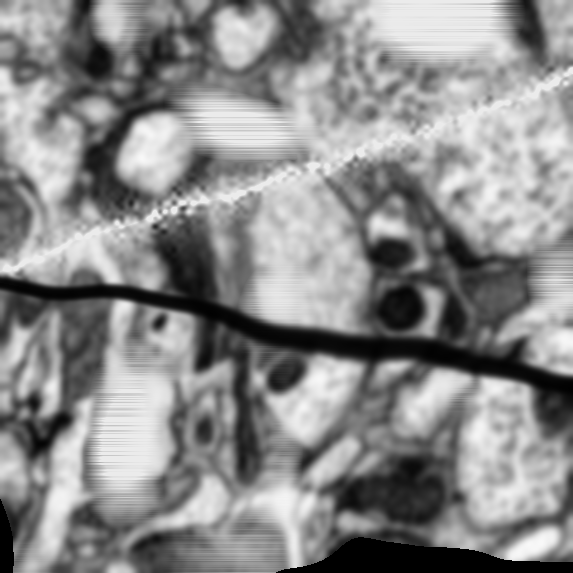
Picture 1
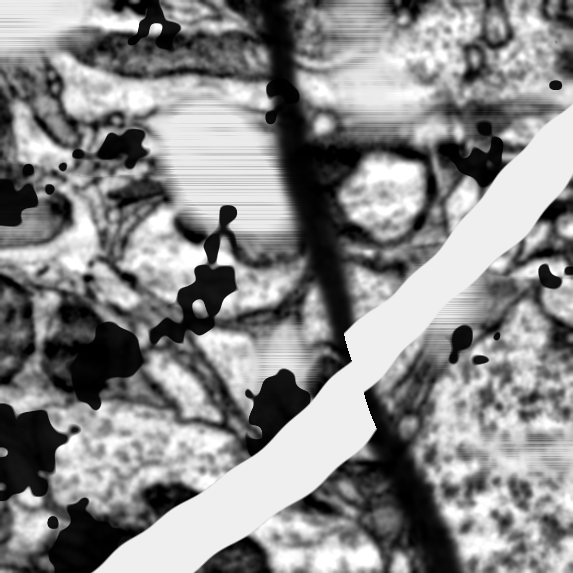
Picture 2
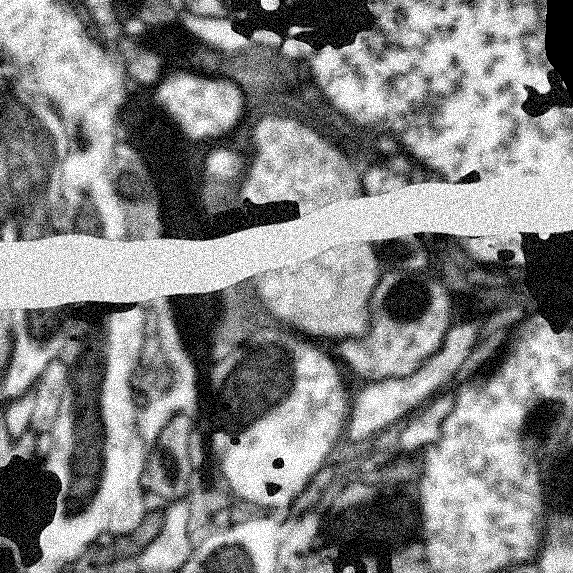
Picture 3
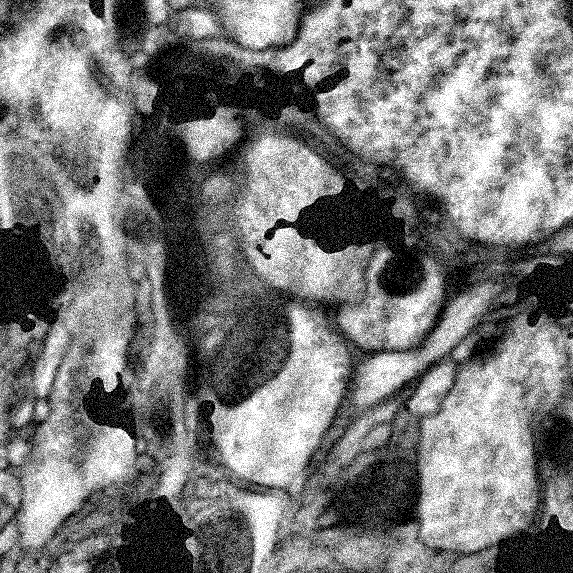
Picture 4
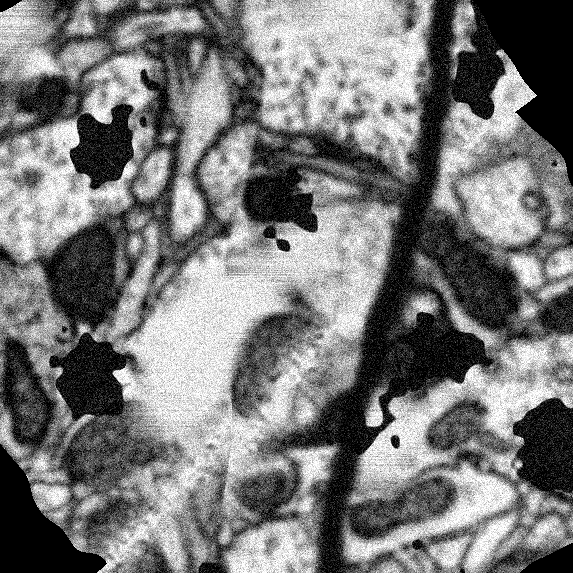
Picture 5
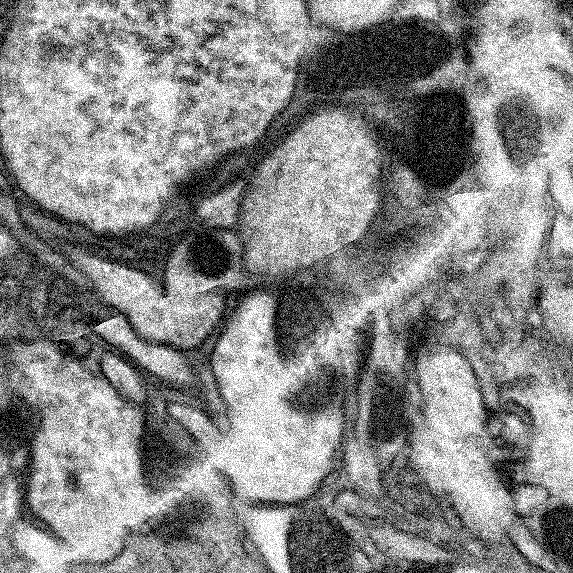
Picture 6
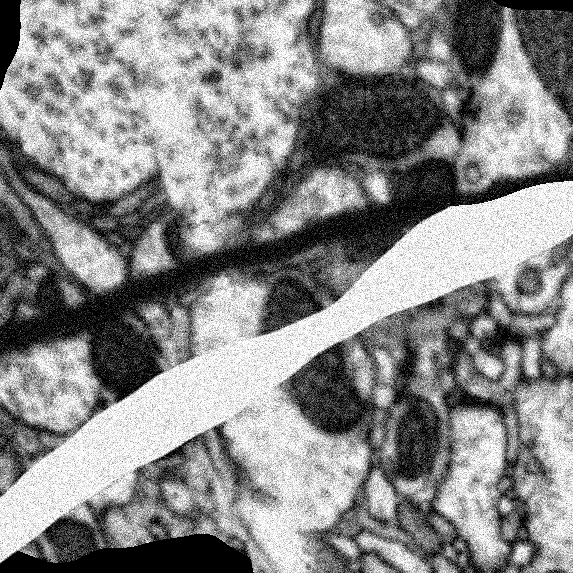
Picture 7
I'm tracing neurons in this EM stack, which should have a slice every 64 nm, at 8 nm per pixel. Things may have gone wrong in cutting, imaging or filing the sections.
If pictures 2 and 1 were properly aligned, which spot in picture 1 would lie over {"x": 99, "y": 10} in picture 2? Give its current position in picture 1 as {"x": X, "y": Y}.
{"x": 69, "y": 438}

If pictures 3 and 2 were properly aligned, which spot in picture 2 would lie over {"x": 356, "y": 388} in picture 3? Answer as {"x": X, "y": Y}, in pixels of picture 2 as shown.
{"x": 254, "y": 333}

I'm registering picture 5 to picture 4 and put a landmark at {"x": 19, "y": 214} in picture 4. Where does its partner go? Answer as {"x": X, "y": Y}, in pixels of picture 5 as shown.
{"x": 439, "y": 511}

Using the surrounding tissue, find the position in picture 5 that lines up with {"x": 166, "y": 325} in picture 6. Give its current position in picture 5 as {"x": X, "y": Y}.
{"x": 223, "y": 183}

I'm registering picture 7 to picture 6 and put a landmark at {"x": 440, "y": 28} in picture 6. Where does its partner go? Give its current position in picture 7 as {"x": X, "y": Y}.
{"x": 440, "y": 96}

